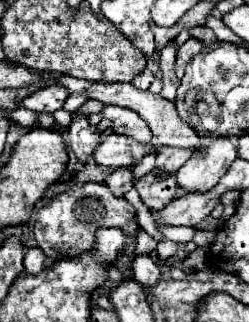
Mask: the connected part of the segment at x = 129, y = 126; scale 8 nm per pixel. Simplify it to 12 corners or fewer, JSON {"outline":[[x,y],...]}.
{"outline":[[103,107],[113,133],[151,141],[151,129],[125,107]]}

